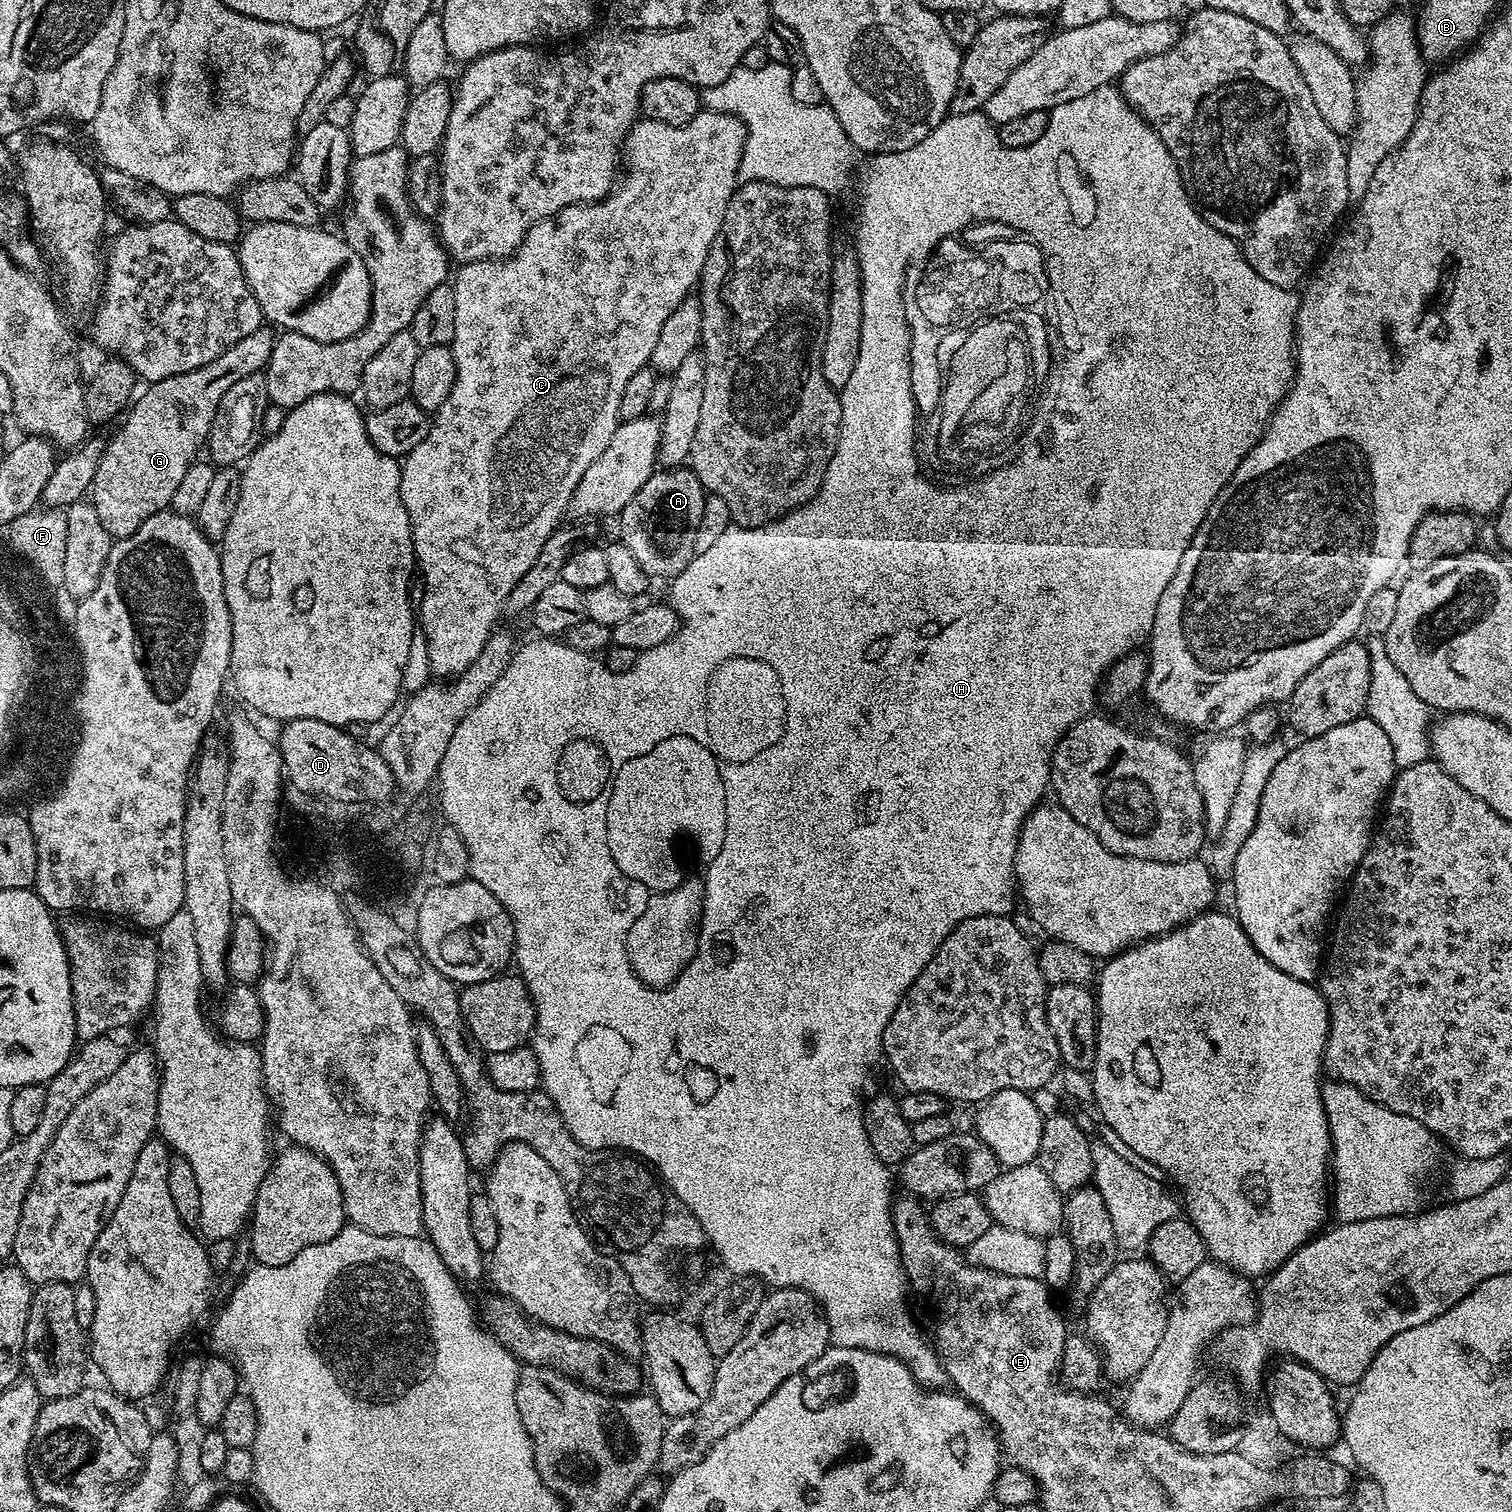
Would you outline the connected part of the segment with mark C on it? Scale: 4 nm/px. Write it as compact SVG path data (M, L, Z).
M701 110L697 116L690 118L690 122L686 122L682 126L670 126L666 122L658 122L647 118L637 119L636 123L632 125L632 129L628 131L627 136L624 137L622 160L626 165L626 171L623 173L619 183L613 187L612 191L604 199L596 200L593 204L566 206L558 215L538 222L526 234L526 238L520 243L518 250L512 253L511 256L504 257L503 260L479 260L478 262L461 263L459 265L460 273L457 274L456 280L454 276L454 287L456 290L454 294L455 321L454 338L450 345L454 354L454 362L456 363L454 390L450 390L450 398L446 398L446 402L442 402L440 409L431 417L426 438L422 438L422 442L418 442L418 446L414 446L414 450L410 450L407 456L403 457L400 466L400 497L406 506L406 514L410 518L412 548L416 551L418 572L419 575L420 572L424 575L424 597L421 600L419 597L418 600L418 628L419 631L423 632L428 643L428 666L433 677L455 678L461 676L476 661L478 654L482 654L482 646L486 646L486 642L491 638L492 633L497 631L499 624L496 623L502 620L504 603L510 598L510 590L514 590L514 586L518 586L518 578L522 578L522 574L526 574L526 570L530 570L530 566L534 566L538 554L542 554L544 543L552 537L553 532L557 528L561 527L563 520L560 519L563 518L564 512L566 516L566 509L571 505L574 490L578 486L578 482L582 482L582 474L586 474L586 470L590 470L590 462L597 460L602 454L602 450L606 450L606 446L610 446L610 438L614 438L614 430L622 423L620 407L622 406L622 394L626 390L626 382L630 382L630 378L637 370L649 367L654 354L654 346L658 343L658 333L662 331L662 322L666 322L666 318L670 318L670 314L674 314L674 310L678 310L680 303L697 287L699 278L704 273L704 263L710 254L714 238L720 233L720 227L726 218L726 206L730 206L730 198L736 193L738 187L740 159L742 158L742 150L744 149L747 133L743 122L740 121L740 117L731 116L728 112Z

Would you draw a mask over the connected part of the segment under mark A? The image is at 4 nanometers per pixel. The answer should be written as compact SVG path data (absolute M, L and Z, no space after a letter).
M691 467L664 468L653 472L646 486L642 486L642 490L638 490L638 494L634 494L634 498L630 498L630 502L626 502L619 512L619 543L624 544L634 558L638 558L648 577L671 578L686 570L697 553L694 538L698 538L705 495L702 482L698 482Z

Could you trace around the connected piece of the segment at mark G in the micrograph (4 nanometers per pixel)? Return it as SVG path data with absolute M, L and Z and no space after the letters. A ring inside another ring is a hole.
M261 326L254 334L246 334L242 342L234 342L234 346L214 358L214 362L206 362L206 366L198 366L198 370L186 374L174 374L174 378L162 378L157 384L148 384L145 392L143 389L135 397L123 417L124 425L104 445L90 489L90 503L98 510L102 526L106 526L113 538L134 534L142 522L171 505L175 488L205 447L218 402L222 402L226 390L230 390L238 378L267 369L276 337L271 327Z

